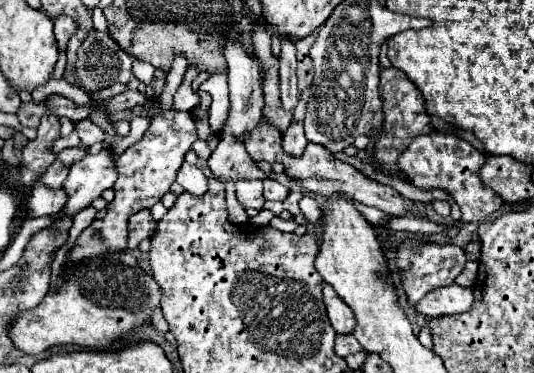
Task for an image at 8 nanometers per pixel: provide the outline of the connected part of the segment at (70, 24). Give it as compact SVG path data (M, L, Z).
M60 16L60 18L54 20L54 34L56 34L56 42L58 42L60 54L66 52L70 36L76 34L76 30L78 30L78 26L76 26L74 18L70 18L70 16Z

